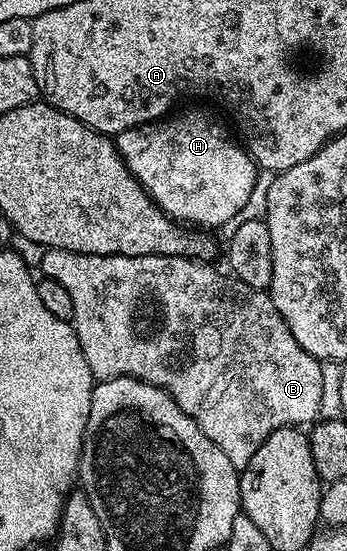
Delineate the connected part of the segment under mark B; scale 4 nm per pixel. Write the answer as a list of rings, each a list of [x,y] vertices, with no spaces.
[[[46,249],[38,270],[43,277],[49,278],[50,280],[58,280],[58,284],[62,284],[62,288],[66,288],[66,292],[70,292],[70,300],[74,304],[74,316],[72,317],[72,322],[76,327],[78,340],[82,344],[82,352],[86,356],[86,364],[90,364],[90,372],[92,373],[93,379],[105,382],[111,378],[136,378],[140,382],[149,382],[158,388],[162,388],[173,398],[173,400],[175,400],[178,404],[178,408],[183,414],[194,419],[198,424],[198,428],[202,428],[202,432],[206,432],[206,436],[210,436],[210,440],[214,440],[214,444],[218,444],[218,448],[222,448],[224,455],[230,459],[230,464],[234,464],[237,468],[242,468],[246,464],[250,464],[250,456],[254,456],[254,452],[258,452],[258,448],[262,448],[262,444],[266,440],[266,436],[270,436],[270,432],[274,432],[278,428],[286,428],[287,426],[300,428],[305,425],[303,422],[312,424],[317,421],[320,413],[320,405],[322,404],[322,364],[314,356],[310,356],[310,352],[306,352],[302,348],[302,344],[298,344],[298,340],[294,340],[294,336],[286,324],[286,320],[282,320],[278,308],[274,308],[271,293],[250,288],[246,284],[242,284],[234,276],[229,276],[227,273],[224,273],[225,275],[219,274],[214,267],[215,265],[198,262],[191,258],[162,256],[161,254],[151,254],[150,256],[122,256],[121,254],[79,254],[78,252],[70,252],[69,250]]]

